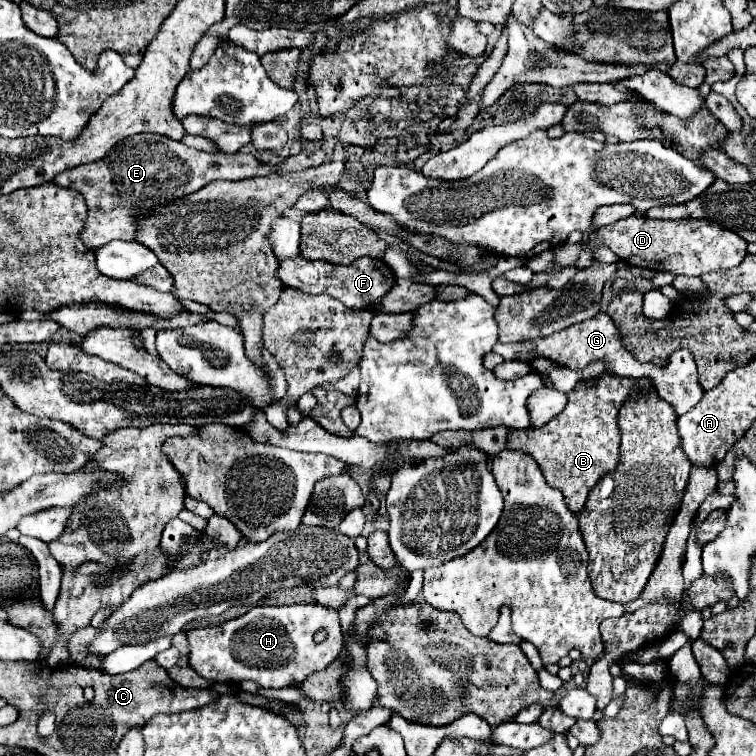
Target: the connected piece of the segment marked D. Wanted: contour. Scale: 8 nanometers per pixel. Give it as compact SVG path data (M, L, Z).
M630 215L628 219L606 225L598 231L604 241L624 263L648 267L652 271L668 271L672 275L704 275L710 271L730 269L742 263L748 243L712 221L680 219L680 221L654 221Z

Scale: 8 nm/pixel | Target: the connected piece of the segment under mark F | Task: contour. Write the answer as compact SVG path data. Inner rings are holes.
M298 255L280 261L278 277L286 287L294 287L302 293L314 293L314 295L326 293L342 301L350 309L368 309L370 305L380 303L396 281L392 269L382 259L372 259L372 257L362 257L352 265L334 265L326 261L308 261Z

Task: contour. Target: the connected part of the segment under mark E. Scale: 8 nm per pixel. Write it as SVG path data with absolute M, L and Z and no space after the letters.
M140 133L130 137L110 151L110 157L94 161L90 165L78 165L66 169L54 177L54 183L60 187L76 189L84 195L88 205L88 217L80 231L80 239L88 249L98 249L114 239L136 241L136 221L148 217L160 207L182 199L214 179L248 179L248 177L266 177L274 173L270 165L246 153L204 153L192 147L186 147L182 141L172 141L154 133Z

